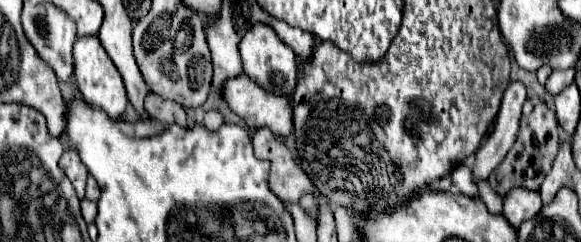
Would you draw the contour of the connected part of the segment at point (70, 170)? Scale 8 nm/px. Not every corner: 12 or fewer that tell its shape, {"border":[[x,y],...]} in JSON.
{"border":[[71,150],[59,160],[59,168],[71,180],[77,198],[85,198],[85,164]]}

